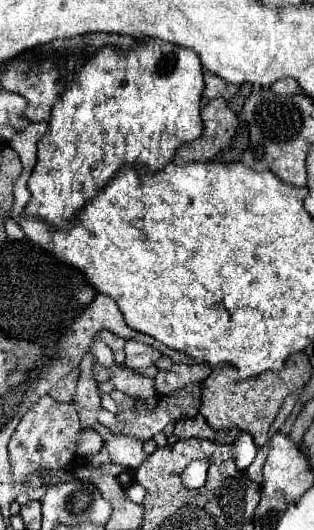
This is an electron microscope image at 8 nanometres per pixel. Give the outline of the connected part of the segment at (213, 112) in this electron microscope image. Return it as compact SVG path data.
M214 99L202 109L204 133L200 139L182 145L176 151L174 163L184 165L188 161L210 161L216 153L220 153L238 129L236 113L226 105L224 99Z

